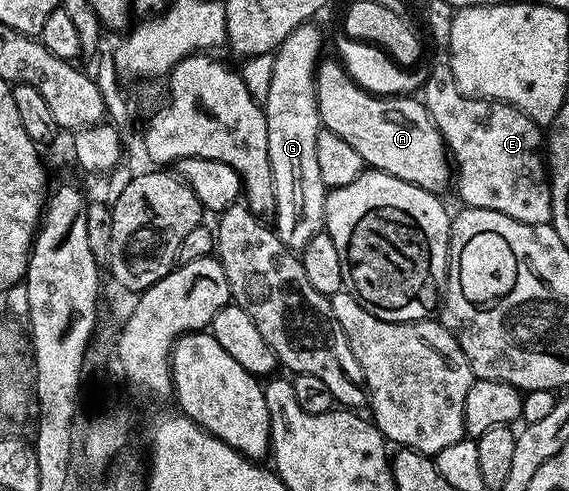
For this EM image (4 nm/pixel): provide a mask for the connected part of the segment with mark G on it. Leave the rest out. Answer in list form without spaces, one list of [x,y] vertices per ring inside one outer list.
[[[314,22],[301,24],[273,53],[273,81],[269,81],[269,93],[262,100],[263,116],[267,119],[269,133],[269,165],[273,169],[273,189],[275,190],[275,214],[273,230],[275,236],[296,253],[302,252],[311,238],[324,230],[325,201],[328,188],[321,181],[321,168],[317,166],[317,133],[321,129],[319,106],[315,96],[315,72],[321,62],[323,35],[315,28]]]

